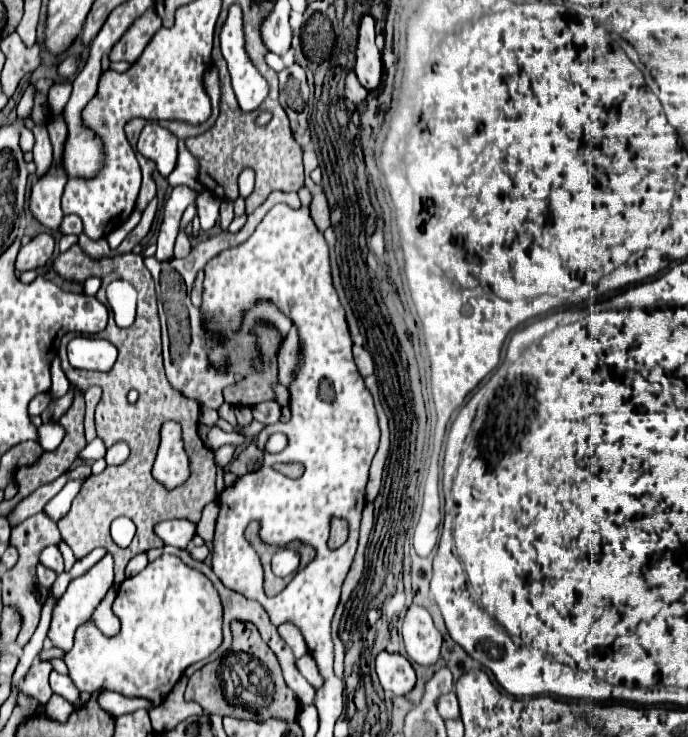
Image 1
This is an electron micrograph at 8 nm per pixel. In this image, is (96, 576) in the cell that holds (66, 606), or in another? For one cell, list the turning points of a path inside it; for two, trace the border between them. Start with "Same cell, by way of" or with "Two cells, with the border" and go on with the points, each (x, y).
Same cell, by way of (81, 592)

